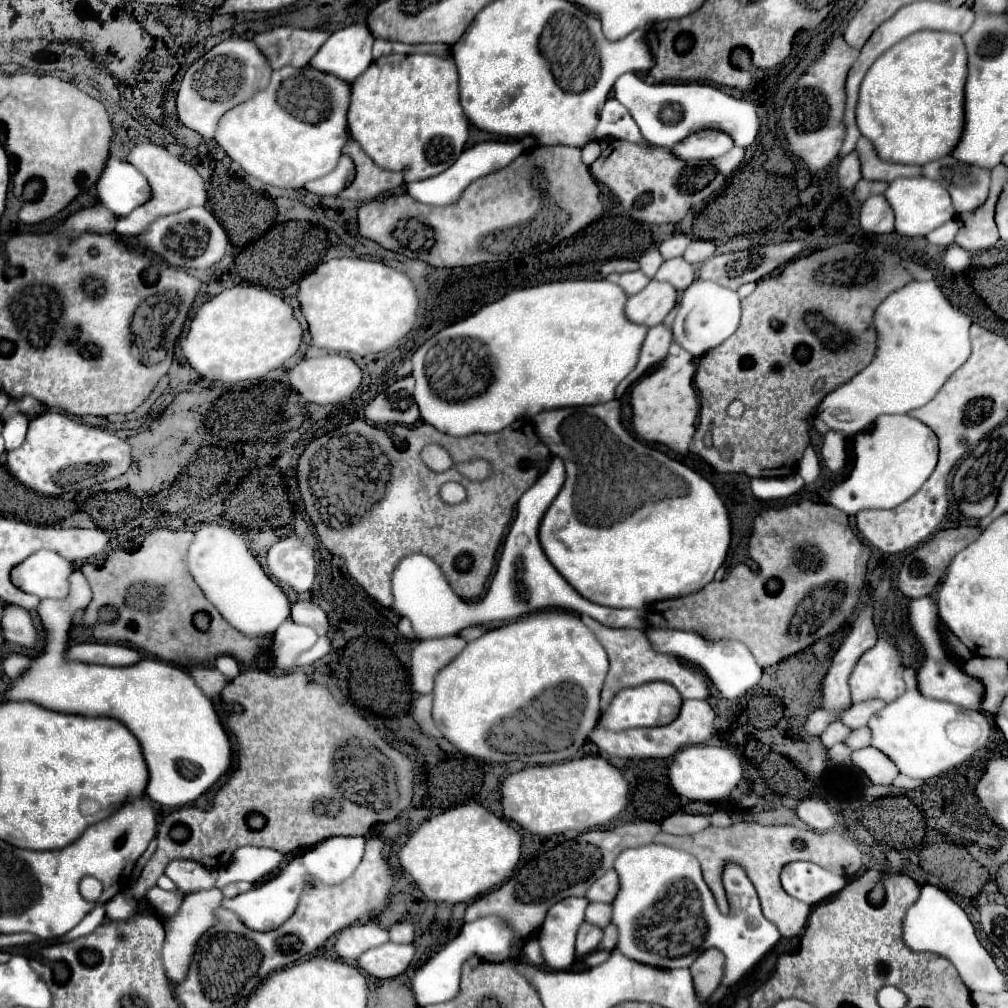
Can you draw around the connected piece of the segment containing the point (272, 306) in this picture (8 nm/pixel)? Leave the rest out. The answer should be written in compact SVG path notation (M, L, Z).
M234 286L228 288L214 298L206 300L198 310L196 316L190 322L188 334L180 338L180 348L186 358L186 362L204 378L218 380L218 382L242 382L242 380L254 380L270 370L276 370L294 356L302 342L302 328L298 320L292 314L292 308L276 294L258 288L258 286Z

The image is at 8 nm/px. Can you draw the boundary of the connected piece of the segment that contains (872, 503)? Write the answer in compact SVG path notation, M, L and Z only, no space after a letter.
M878 416L868 430L854 436L854 464L850 474L832 486L826 504L856 516L862 510L892 510L914 496L928 480L938 462L938 438L910 416Z

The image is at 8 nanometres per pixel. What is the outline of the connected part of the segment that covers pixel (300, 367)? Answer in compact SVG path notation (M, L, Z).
M328 354L328 356L300 360L294 368L288 370L288 382L308 402L314 402L314 404L336 404L336 402L346 400L360 386L362 370L348 356Z

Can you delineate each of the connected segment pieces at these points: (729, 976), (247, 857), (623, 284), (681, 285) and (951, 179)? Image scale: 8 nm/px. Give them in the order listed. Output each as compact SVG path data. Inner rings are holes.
M664 844L630 848L620 852L614 870L620 878L618 894L612 900L612 924L618 930L616 948L630 960L654 968L688 968L704 950L714 946L726 956L722 984L730 986L740 980L740 974L750 972L780 940L776 926L762 913L752 882L734 862L728 862L722 872L730 902L730 914L726 916L720 914L716 900L702 878L698 860L688 852Z
M244 846L242 848L238 848L236 852L234 852L232 856L232 860L218 872L218 882L222 882L222 888L224 888L224 882L226 884L230 884L230 882L238 882L238 880L250 880L250 882L258 882L258 880L262 880L266 874L270 874L274 868L278 868L280 864L282 864L282 860L284 860L284 854L282 852L278 852L278 850L272 850L272 848L258 848L256 846Z
M636 270L636 272L624 272L624 274L610 274L606 278L610 282L616 282L628 296L638 294L638 290L642 290L650 282L650 278L646 278L646 274L642 274L640 270Z
M672 258L666 260L658 272L654 274L654 280L672 284L678 292L686 290L694 282L694 266L688 264L684 258Z
M952 156L928 162L922 166L922 176L944 184L952 196L956 212L966 212L976 208L986 200L990 186L990 172L978 166L962 164Z

